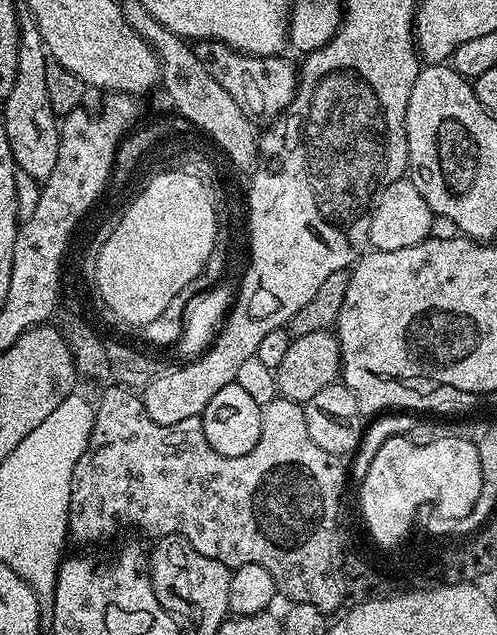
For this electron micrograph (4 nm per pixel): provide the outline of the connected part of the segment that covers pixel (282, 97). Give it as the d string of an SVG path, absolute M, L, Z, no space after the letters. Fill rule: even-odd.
M197 41L194 48L206 71L210 71L210 75L218 79L222 87L226 87L230 99L234 99L234 103L238 103L238 107L242 107L242 111L249 117L279 118L294 99L298 69L295 64L292 66L287 61L287 56L255 57L249 53L237 53L221 41Z

